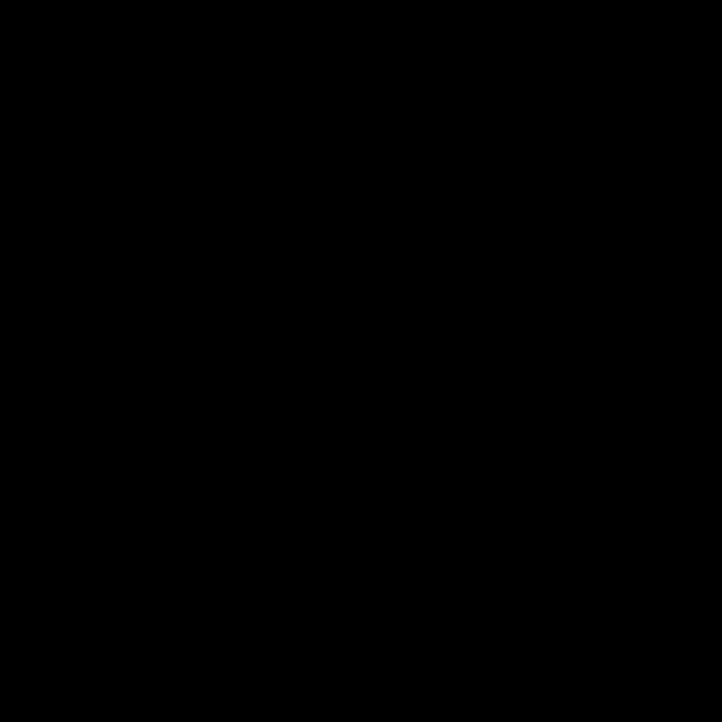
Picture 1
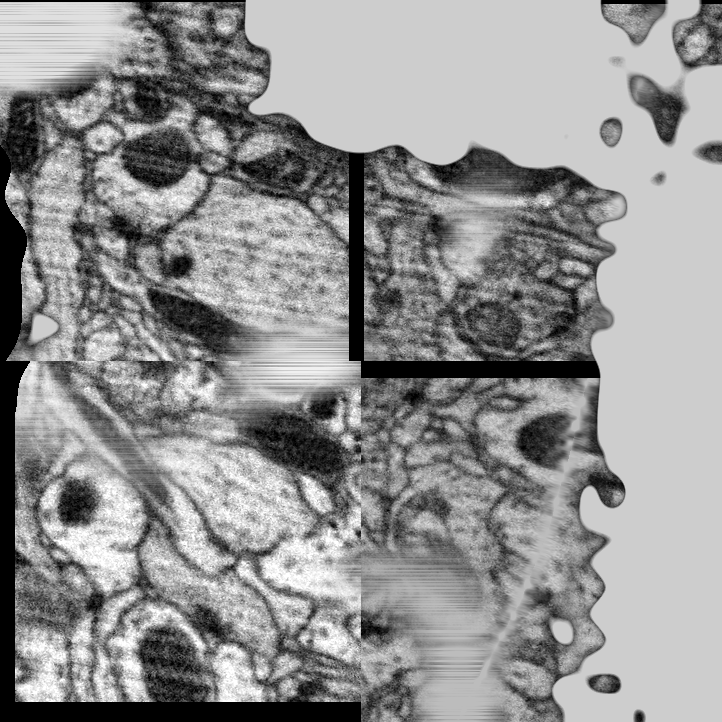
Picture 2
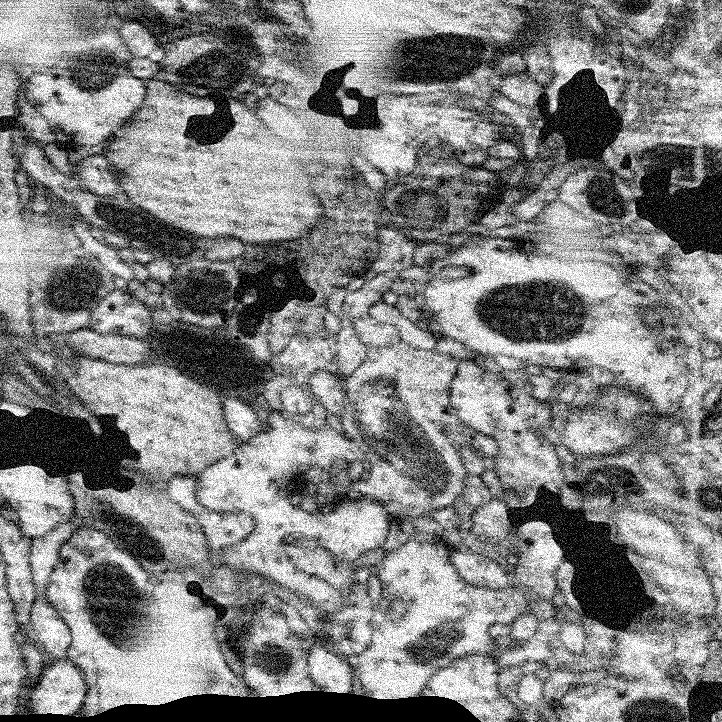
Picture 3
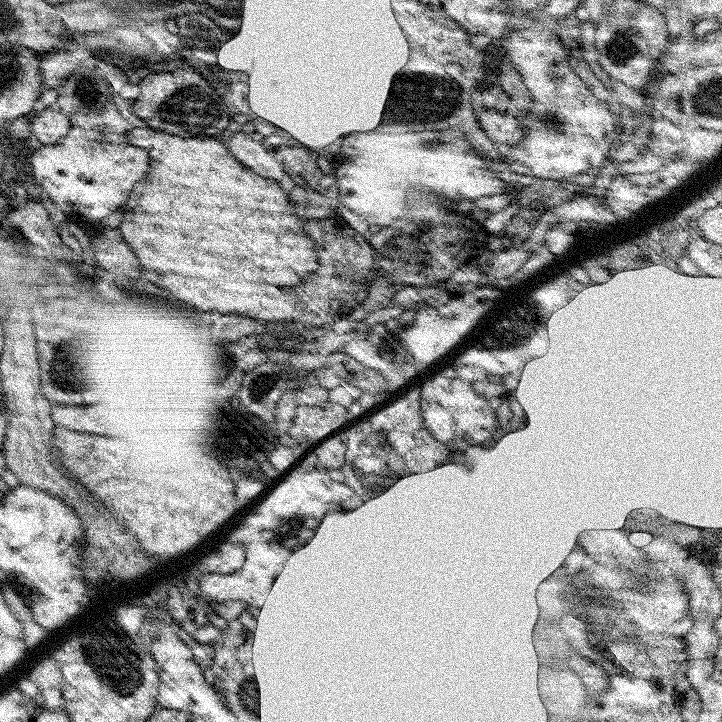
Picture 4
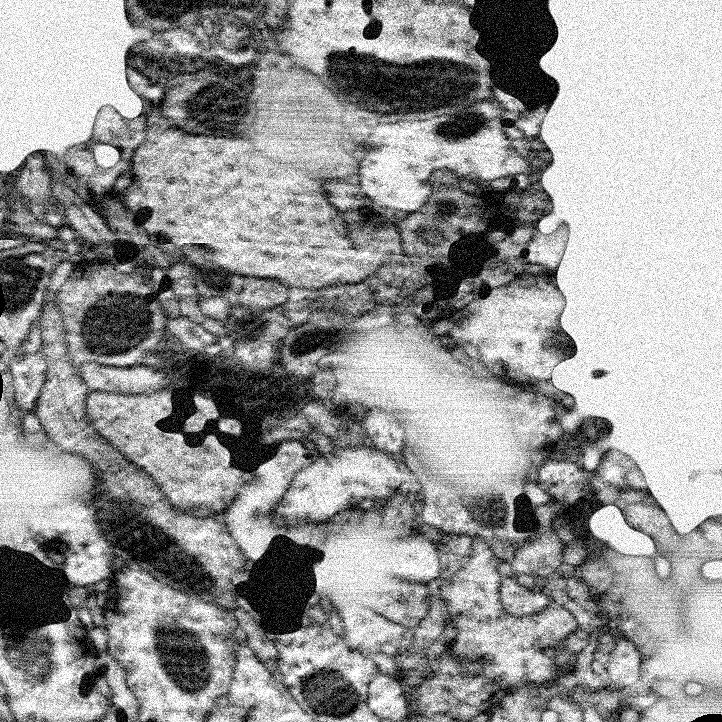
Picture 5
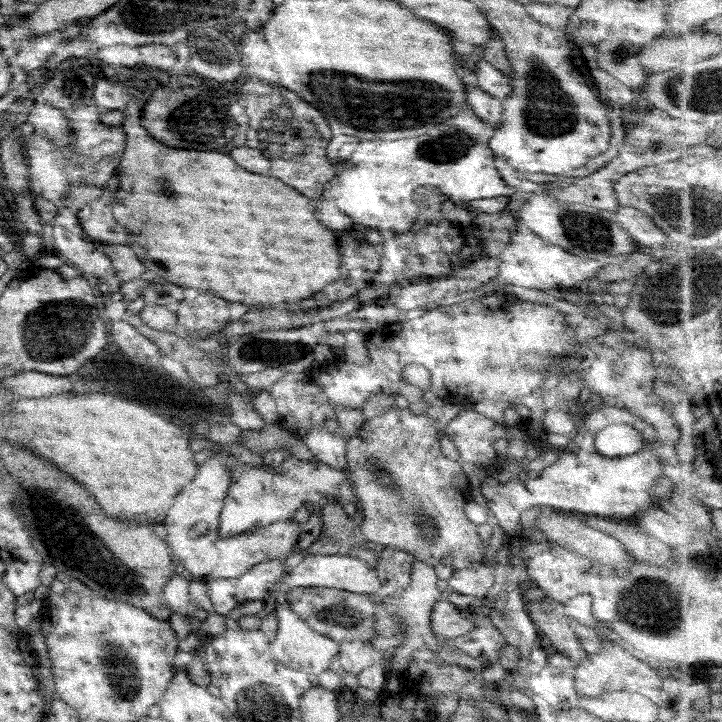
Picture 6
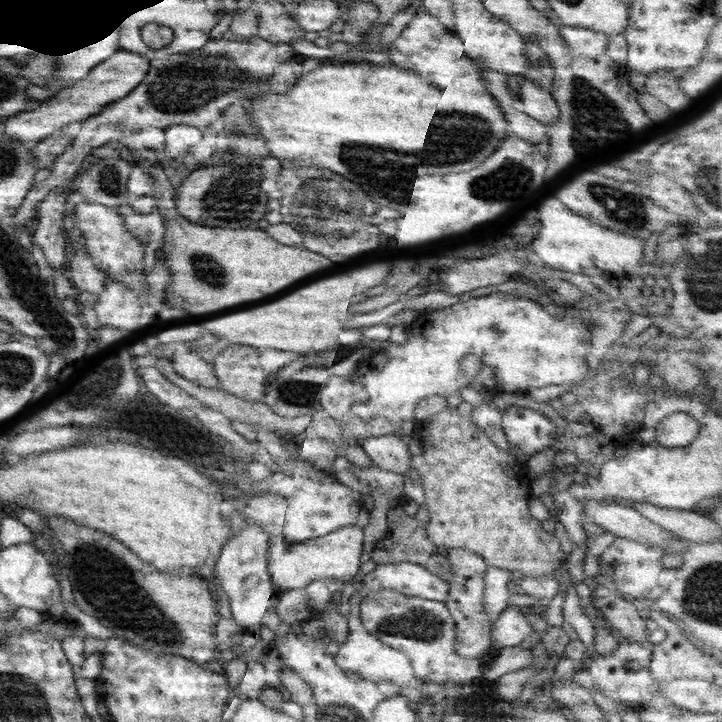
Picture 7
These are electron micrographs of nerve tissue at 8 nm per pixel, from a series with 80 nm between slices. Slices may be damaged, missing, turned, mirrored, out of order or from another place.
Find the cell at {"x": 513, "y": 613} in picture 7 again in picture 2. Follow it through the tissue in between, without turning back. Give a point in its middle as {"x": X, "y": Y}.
{"x": 532, "y": 680}

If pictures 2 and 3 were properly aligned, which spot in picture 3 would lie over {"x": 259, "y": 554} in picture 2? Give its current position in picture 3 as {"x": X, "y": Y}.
{"x": 192, "y": 478}

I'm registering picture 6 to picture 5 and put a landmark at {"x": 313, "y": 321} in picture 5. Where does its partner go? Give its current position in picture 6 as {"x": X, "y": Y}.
{"x": 256, "y": 334}

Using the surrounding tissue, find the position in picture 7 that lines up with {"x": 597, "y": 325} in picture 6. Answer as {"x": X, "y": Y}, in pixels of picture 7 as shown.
{"x": 646, "y": 312}

